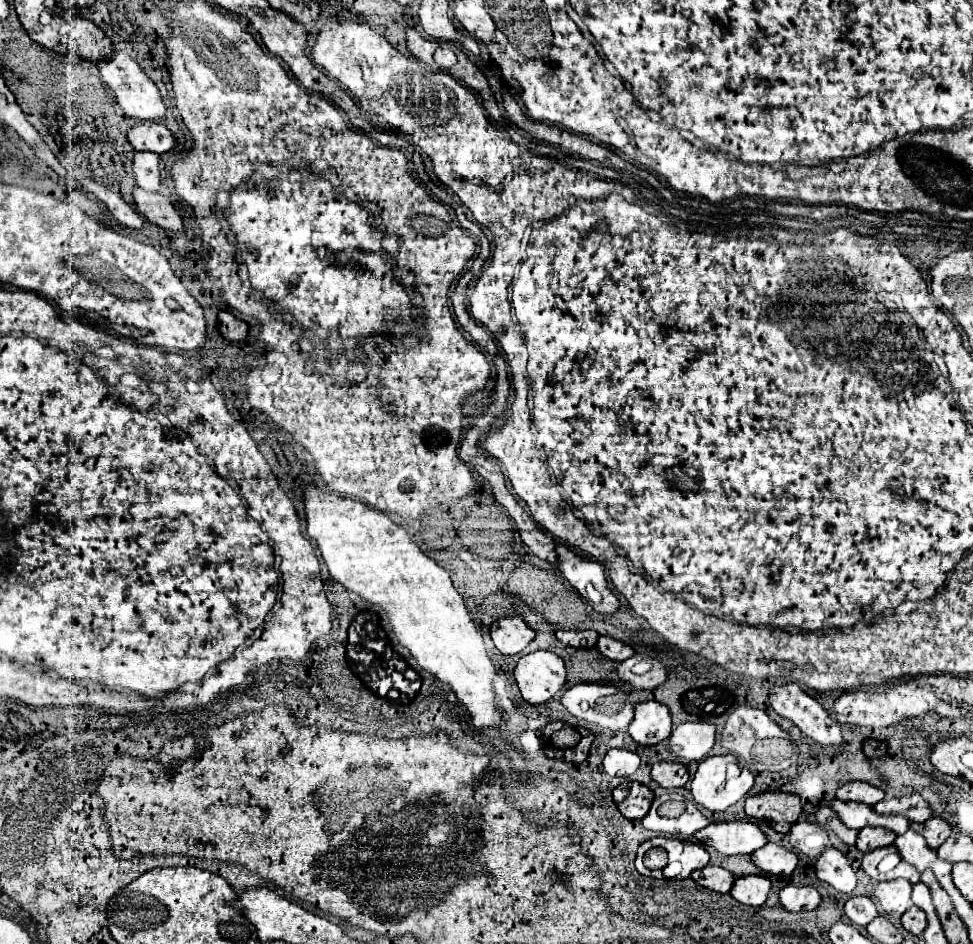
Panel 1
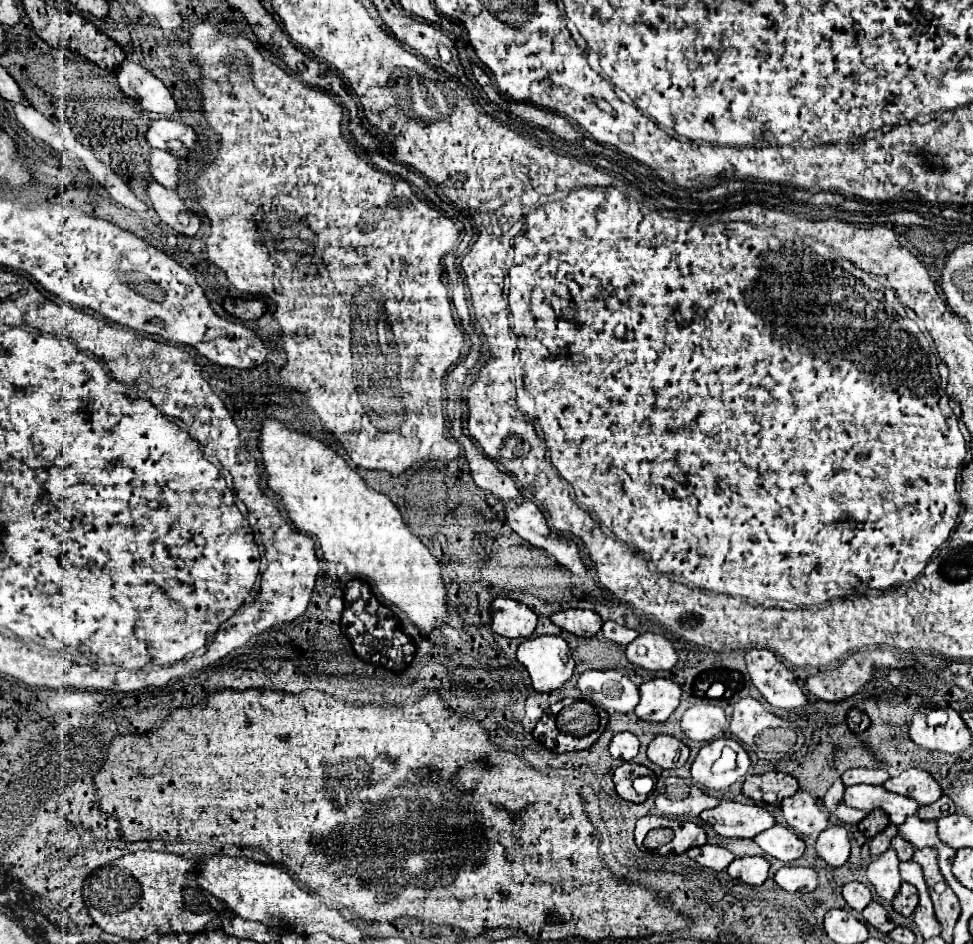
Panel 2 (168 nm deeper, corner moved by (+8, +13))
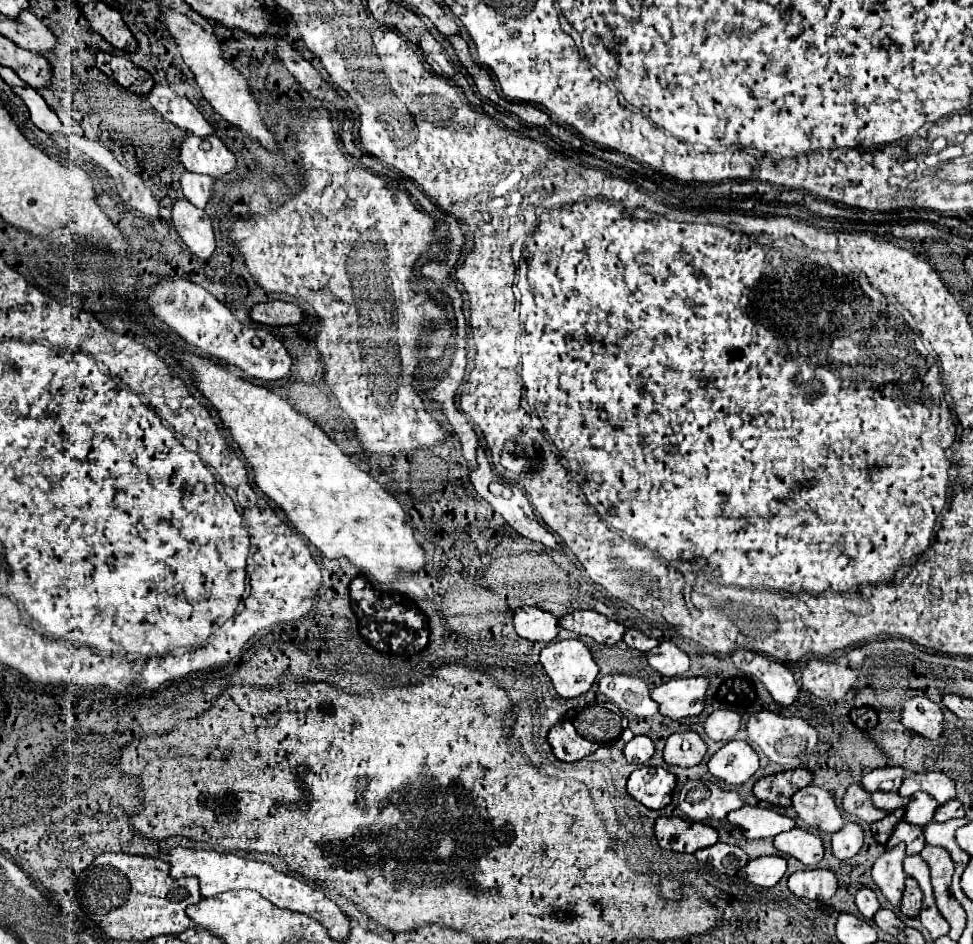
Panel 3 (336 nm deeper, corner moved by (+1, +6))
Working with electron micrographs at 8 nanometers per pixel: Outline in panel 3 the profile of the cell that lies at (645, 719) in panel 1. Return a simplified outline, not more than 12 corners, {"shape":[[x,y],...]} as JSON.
{"shape":[[671,679],[651,691],[669,719],[703,711],[707,679]]}

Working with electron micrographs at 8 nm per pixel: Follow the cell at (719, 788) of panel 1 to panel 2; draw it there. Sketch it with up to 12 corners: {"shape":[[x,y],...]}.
{"shape":[[720,738],[702,746],[692,778],[710,790],[740,780],[750,756]]}

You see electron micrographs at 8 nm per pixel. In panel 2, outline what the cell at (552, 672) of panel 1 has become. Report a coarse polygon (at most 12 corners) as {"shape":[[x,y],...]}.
{"shape":[[562,636],[518,646],[538,692],[564,686],[574,658]]}

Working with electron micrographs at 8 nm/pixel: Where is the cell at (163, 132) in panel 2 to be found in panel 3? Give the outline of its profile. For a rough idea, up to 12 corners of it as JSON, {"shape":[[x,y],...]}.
{"shape":[[187,133],[179,163],[187,171],[221,177],[235,155],[217,135]]}

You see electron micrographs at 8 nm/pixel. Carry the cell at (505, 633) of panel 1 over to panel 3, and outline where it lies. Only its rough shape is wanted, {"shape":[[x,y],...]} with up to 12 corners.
{"shape":[[537,607],[515,609],[515,633],[549,643],[557,617]]}

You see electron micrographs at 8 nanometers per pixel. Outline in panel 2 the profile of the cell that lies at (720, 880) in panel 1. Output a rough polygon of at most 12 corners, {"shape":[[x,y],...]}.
{"shape":[[722,846],[690,848],[688,856],[712,870],[724,870],[734,860]]}

